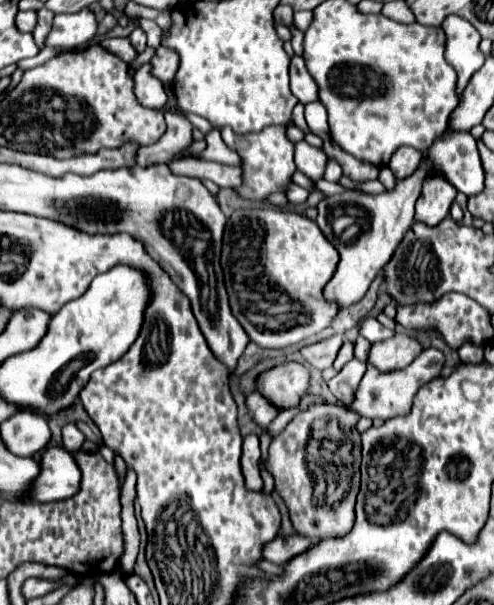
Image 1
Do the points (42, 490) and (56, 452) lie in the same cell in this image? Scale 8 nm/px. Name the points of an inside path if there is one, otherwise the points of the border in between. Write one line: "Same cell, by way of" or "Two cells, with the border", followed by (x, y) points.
Same cell, by way of (56, 490)

